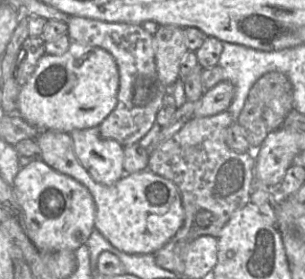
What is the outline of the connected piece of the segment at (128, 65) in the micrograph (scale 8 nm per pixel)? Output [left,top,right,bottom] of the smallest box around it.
[67,16,169,147]

